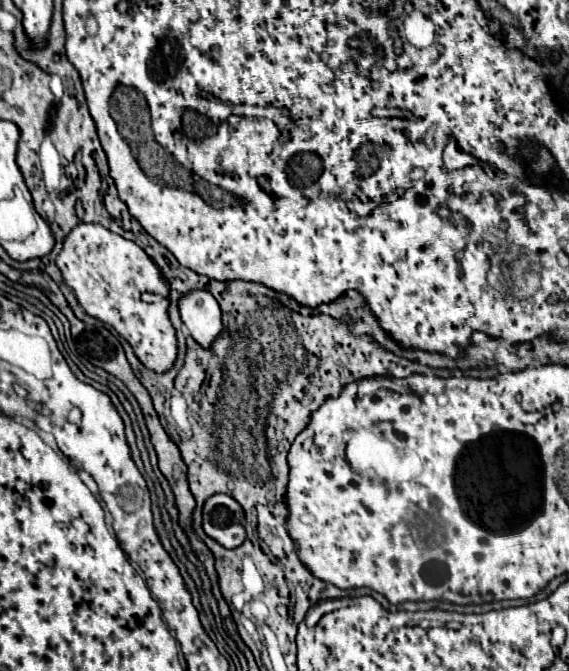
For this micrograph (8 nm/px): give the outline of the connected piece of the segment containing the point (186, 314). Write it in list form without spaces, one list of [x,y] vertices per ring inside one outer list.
[[[190,292],[184,296],[184,300],[180,300],[180,316],[182,322],[186,324],[186,328],[190,330],[192,338],[202,346],[202,348],[212,348],[214,340],[222,334],[224,324],[222,324],[222,310],[218,306],[218,302],[214,300],[214,296],[210,292]]]

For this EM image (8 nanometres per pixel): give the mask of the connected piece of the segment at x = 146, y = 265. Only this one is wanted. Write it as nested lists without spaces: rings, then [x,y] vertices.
[[[82,222],[66,236],[56,264],[62,270],[64,282],[74,290],[80,306],[90,316],[114,326],[114,330],[132,344],[146,368],[166,372],[174,366],[178,358],[178,340],[168,316],[170,284],[138,244],[104,226]]]

